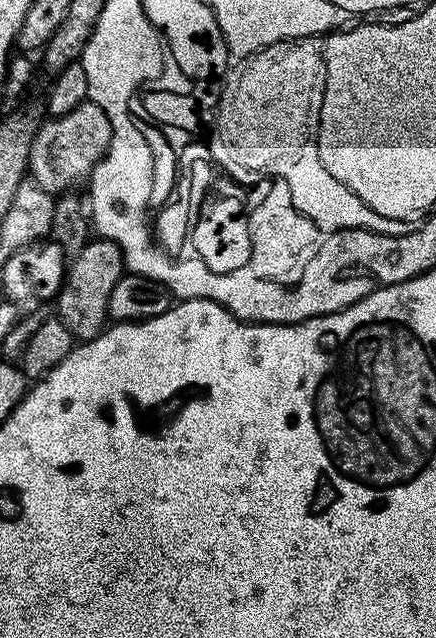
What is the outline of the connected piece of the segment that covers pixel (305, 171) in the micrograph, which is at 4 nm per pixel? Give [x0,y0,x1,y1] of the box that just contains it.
[218,38,395,231]

